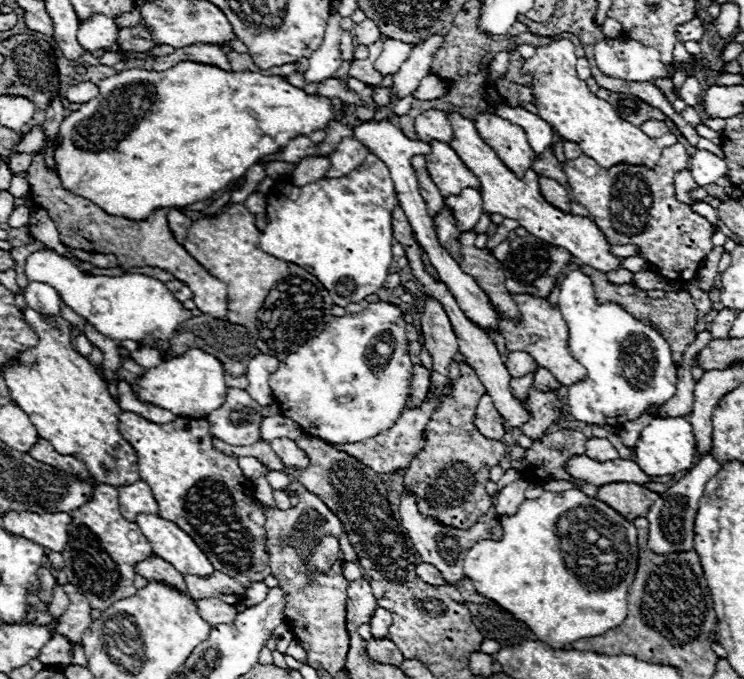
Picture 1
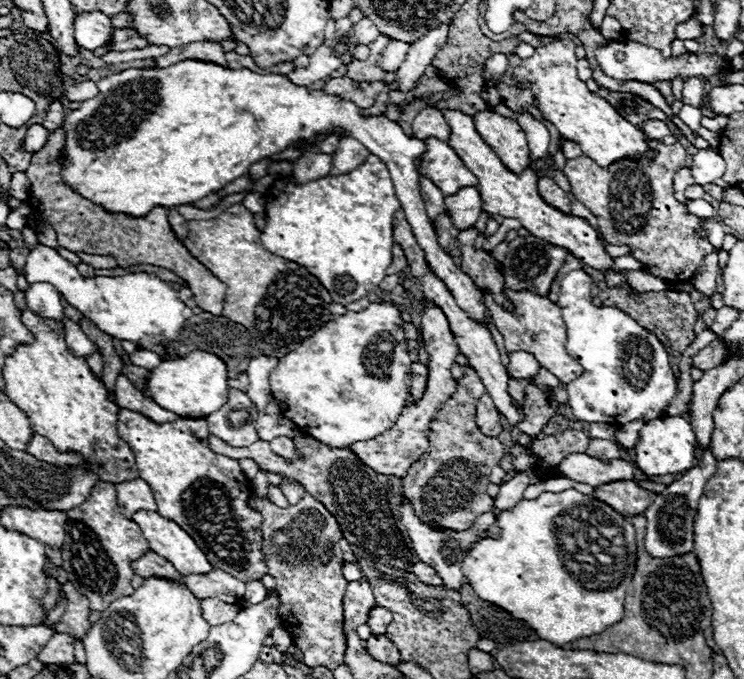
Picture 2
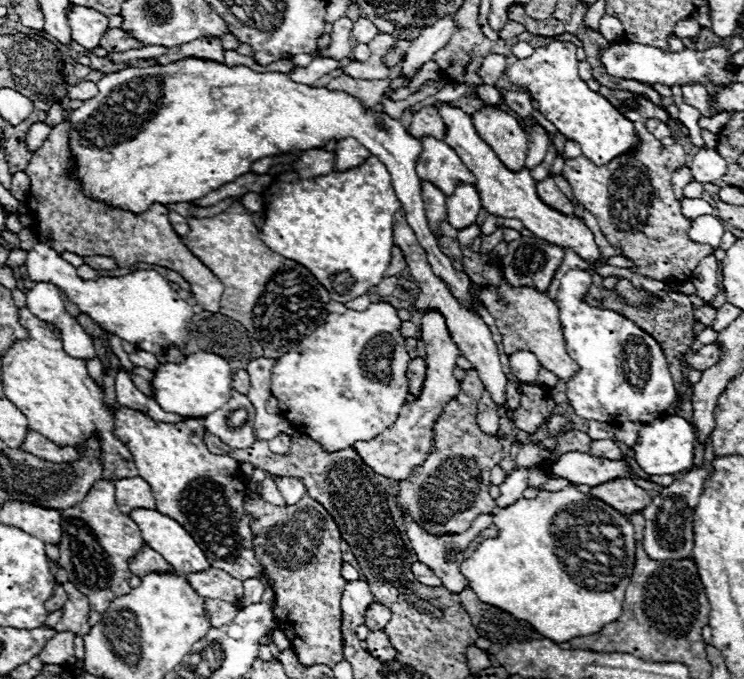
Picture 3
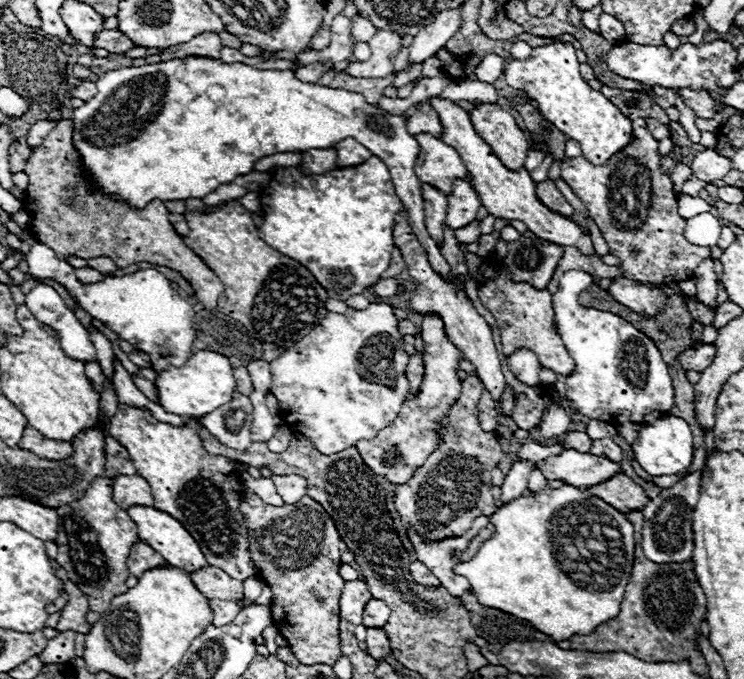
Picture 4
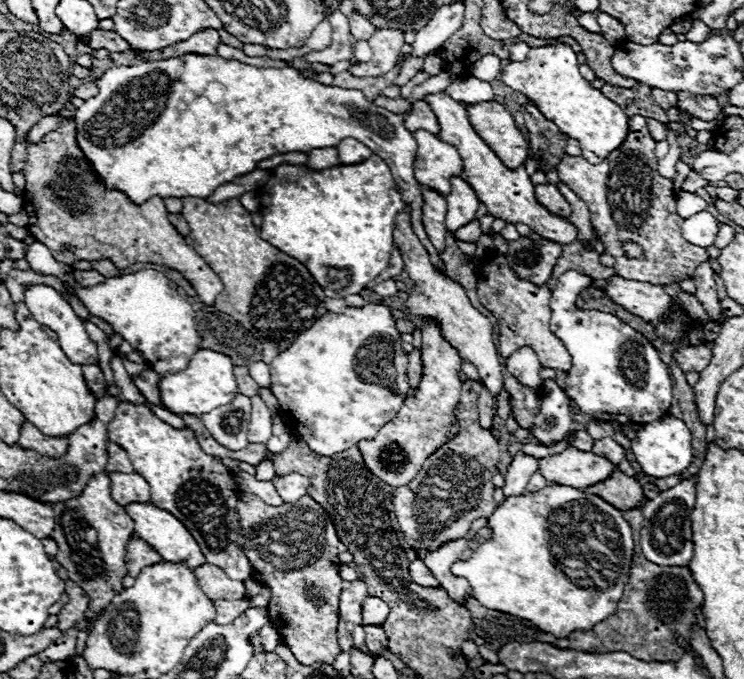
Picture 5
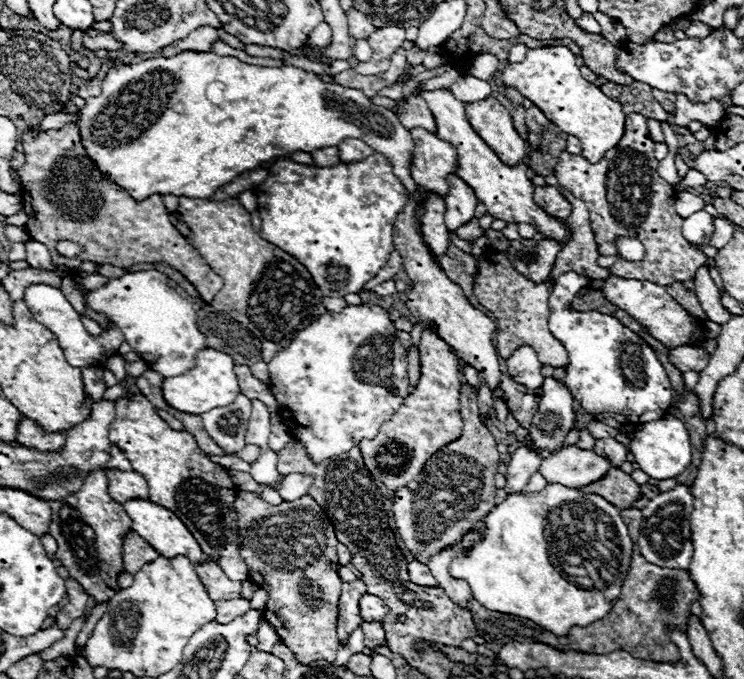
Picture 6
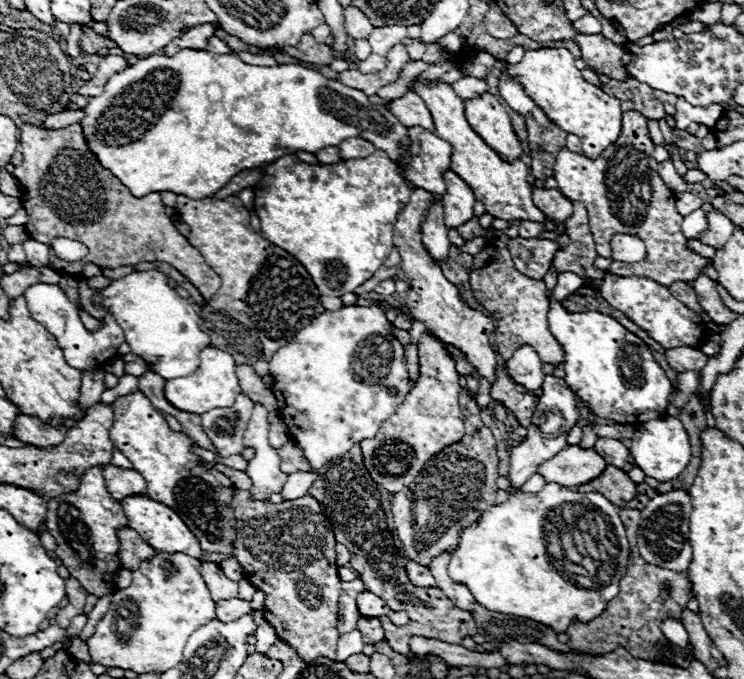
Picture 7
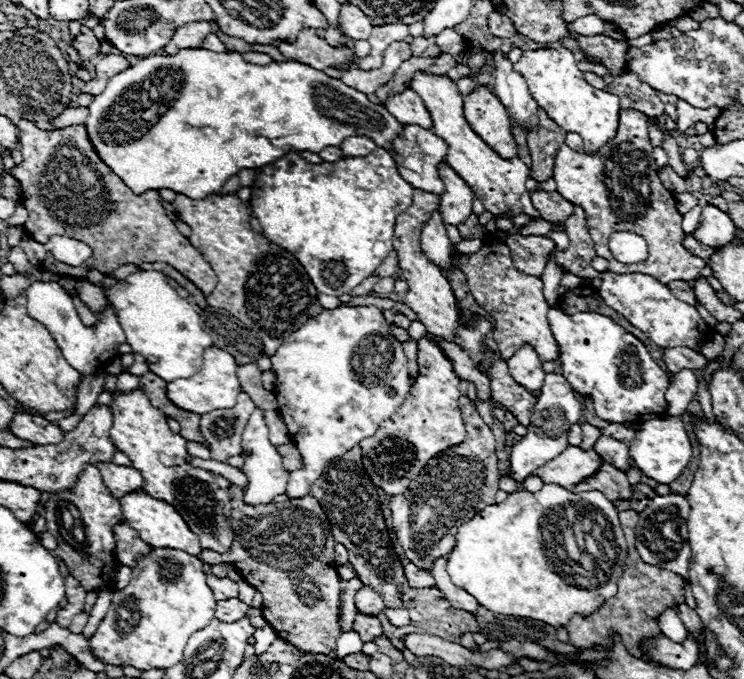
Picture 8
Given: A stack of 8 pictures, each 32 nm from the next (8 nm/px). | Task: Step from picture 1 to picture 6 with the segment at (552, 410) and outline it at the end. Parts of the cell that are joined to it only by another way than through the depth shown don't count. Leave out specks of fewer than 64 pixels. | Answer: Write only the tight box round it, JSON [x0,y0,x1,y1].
[492,374,540,428]

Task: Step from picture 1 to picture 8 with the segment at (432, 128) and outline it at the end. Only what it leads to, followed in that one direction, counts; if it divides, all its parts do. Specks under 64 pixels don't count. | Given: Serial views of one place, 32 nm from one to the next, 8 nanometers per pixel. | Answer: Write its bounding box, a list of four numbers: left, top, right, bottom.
[384,88,432,128]

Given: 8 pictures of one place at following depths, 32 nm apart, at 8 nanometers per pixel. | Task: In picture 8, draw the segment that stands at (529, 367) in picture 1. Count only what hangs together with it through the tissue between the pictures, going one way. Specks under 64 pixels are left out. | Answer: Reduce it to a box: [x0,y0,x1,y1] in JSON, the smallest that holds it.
[508,344,544,390]

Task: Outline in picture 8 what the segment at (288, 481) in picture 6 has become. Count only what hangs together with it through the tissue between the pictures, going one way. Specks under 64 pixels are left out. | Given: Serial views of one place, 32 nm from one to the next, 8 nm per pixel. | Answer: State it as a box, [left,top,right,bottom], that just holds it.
[272,306,412,498]

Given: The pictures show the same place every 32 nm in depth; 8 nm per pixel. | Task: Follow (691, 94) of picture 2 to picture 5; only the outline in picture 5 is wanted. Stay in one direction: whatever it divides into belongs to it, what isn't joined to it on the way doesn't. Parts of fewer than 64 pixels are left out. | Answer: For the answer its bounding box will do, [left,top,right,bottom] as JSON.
[678,94,722,122]

